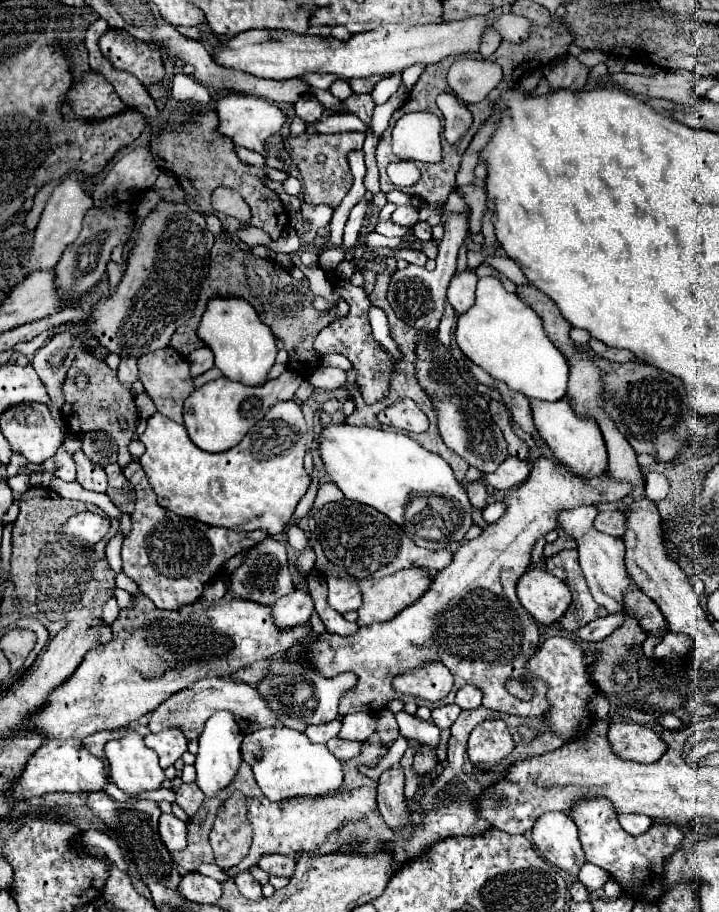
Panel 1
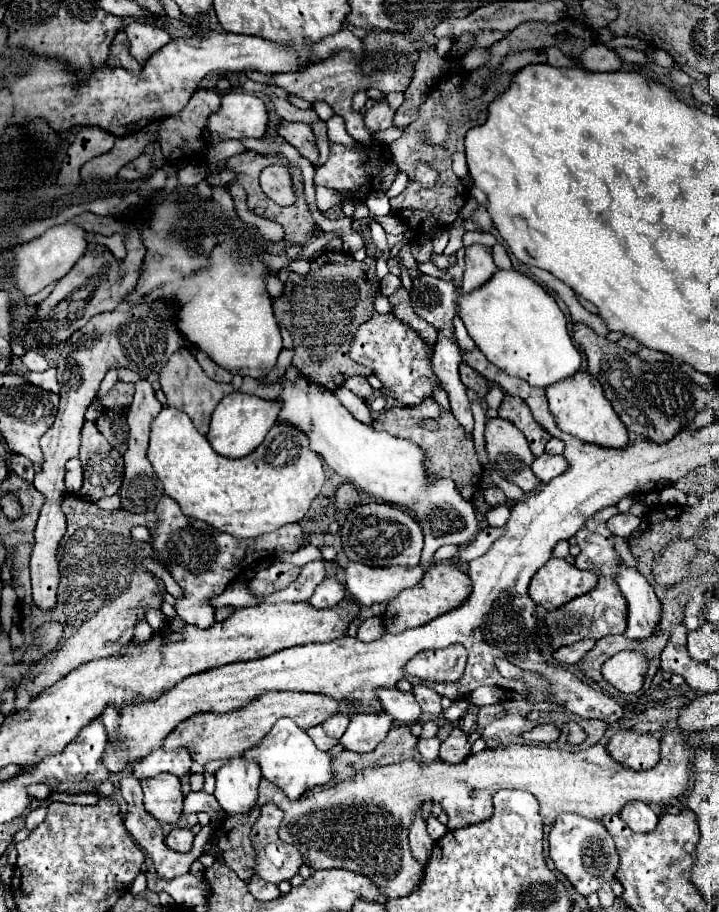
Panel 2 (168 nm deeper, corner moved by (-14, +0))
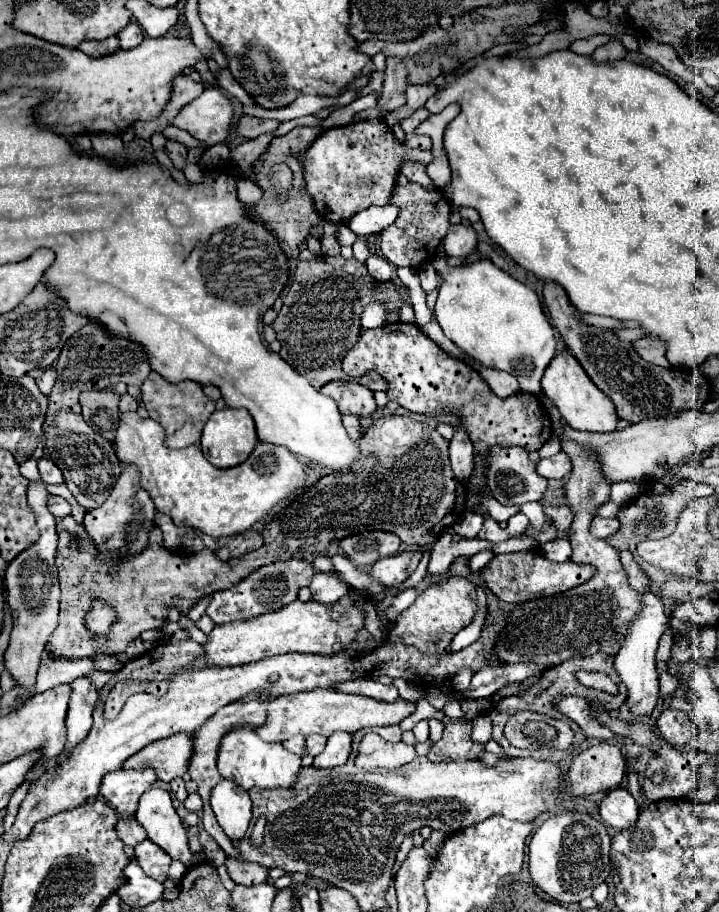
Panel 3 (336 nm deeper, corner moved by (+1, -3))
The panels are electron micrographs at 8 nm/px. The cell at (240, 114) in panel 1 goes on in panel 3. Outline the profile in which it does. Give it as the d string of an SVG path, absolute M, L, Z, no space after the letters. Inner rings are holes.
M216 87L204 89L204 93L192 103L184 105L172 119L172 125L188 131L194 139L204 141L208 147L222 143L228 137L232 123L232 103Z

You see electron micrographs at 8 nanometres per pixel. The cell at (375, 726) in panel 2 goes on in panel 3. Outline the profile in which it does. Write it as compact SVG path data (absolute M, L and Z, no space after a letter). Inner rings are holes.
M332 733L328 737L326 749L314 757L312 767L316 769L330 769L330 767L338 767L344 765L348 761L350 755L350 747L352 747L352 735L344 735L344 733Z

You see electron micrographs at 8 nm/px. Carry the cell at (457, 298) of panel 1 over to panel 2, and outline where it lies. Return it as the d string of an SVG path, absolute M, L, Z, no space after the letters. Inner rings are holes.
M469 246L465 262L467 264L465 264L465 274L463 274L461 294L469 294L469 292L481 288L497 272L491 252L487 252L485 246Z

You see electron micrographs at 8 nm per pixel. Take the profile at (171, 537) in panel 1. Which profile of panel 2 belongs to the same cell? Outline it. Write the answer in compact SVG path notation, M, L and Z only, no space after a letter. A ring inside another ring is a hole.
M163 494L157 508L157 526L151 536L151 546L159 560L167 566L173 580L183 588L183 596L175 600L175 612L189 624L195 624L199 628L209 628L215 622L215 608L211 606L211 598L219 596L237 576L243 568L253 564L259 558L273 556L283 550L297 550L301 542L301 526L299 524L287 524L281 526L275 532L261 534L257 538L241 540L231 534L225 534L201 520L187 518L175 500Z

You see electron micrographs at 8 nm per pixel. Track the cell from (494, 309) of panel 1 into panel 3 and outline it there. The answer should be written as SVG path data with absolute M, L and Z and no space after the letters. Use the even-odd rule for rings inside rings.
M438 255L432 265L442 279L436 299L436 319L446 337L478 363L512 373L522 391L542 393L540 379L556 355L556 341L538 295L498 269L490 259L452 267L446 255Z

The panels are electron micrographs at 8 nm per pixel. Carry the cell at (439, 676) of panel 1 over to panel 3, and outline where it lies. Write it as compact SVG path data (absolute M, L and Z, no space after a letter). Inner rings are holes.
M448 577L446 581L428 587L388 629L388 641L414 645L421 652L444 654L460 629L468 627L478 613L476 585L466 577Z

